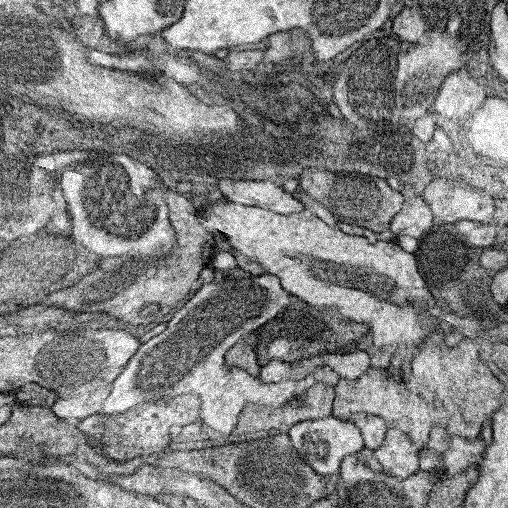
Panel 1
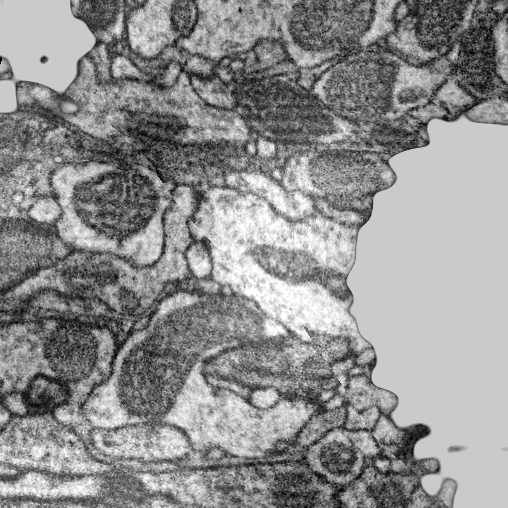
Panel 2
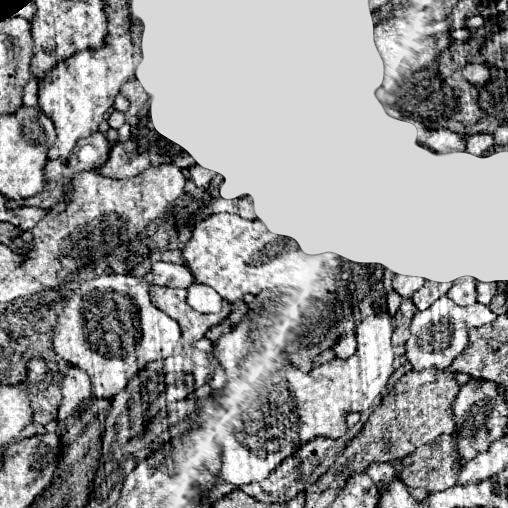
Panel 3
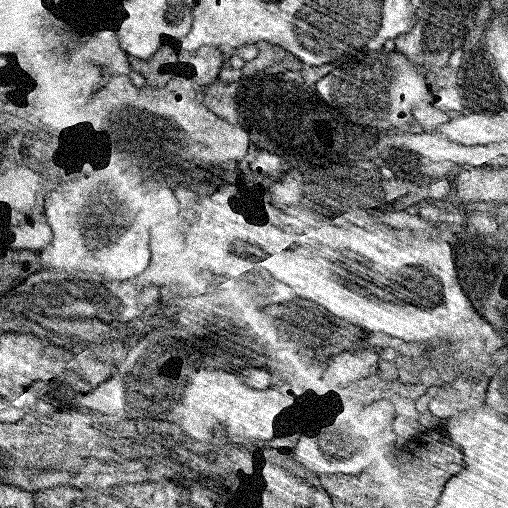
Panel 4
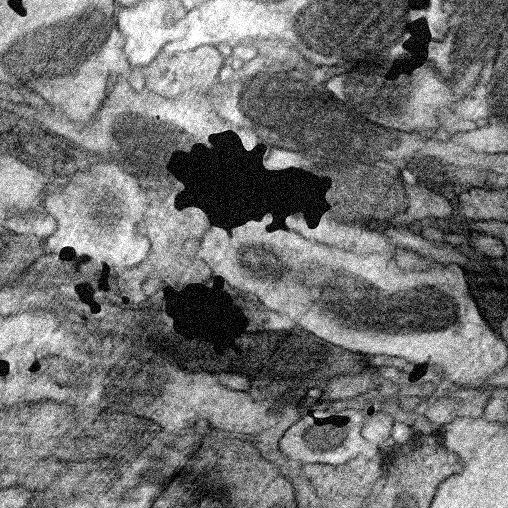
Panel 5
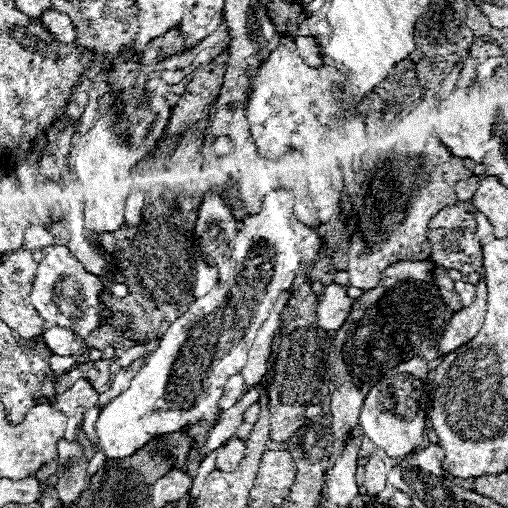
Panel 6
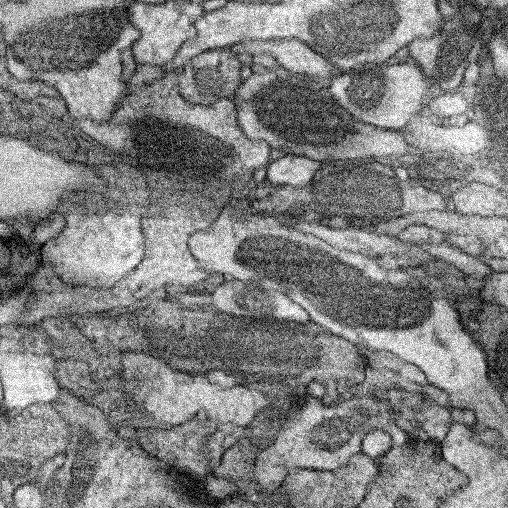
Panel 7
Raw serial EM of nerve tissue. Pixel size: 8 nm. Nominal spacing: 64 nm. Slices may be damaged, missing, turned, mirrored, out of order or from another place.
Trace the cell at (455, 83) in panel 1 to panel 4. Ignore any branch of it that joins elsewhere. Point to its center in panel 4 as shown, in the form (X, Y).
(450, 99)

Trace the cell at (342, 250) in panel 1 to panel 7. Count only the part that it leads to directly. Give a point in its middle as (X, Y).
(346, 294)

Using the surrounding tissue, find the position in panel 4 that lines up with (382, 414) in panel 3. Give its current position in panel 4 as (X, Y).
(242, 460)

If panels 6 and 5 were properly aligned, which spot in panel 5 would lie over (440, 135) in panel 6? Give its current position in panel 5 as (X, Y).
(92, 121)

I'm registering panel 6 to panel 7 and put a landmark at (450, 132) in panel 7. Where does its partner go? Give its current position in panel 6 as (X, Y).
(349, 465)

